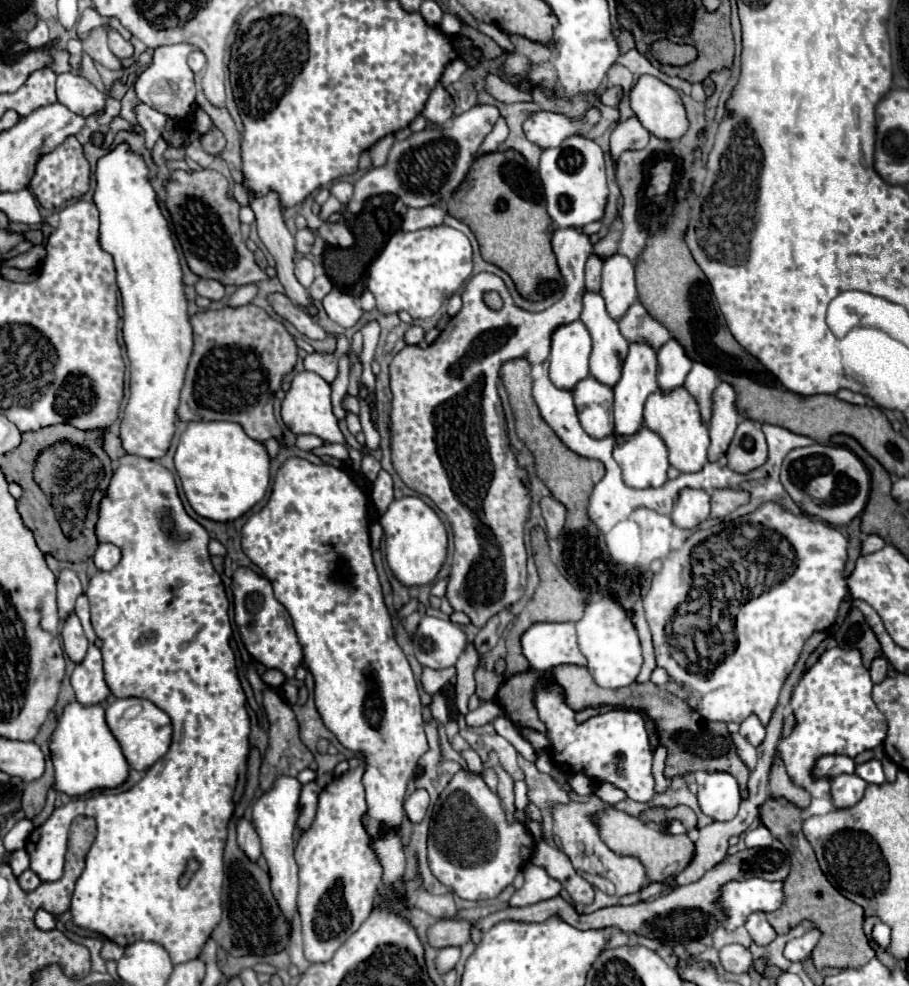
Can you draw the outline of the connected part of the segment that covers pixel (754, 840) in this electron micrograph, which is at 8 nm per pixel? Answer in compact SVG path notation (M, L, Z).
M759 825L753 831L745 833L745 845L747 847L769 847L773 843L773 835L765 825Z

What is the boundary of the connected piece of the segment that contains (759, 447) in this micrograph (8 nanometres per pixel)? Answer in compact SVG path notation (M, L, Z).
M745 419L729 445L727 465L735 473L749 473L767 461L767 443L761 425Z

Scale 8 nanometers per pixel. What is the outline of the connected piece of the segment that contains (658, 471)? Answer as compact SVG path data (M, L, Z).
M647 427L633 437L617 441L613 457L623 471L623 483L627 487L661 487L667 481L667 447L663 439Z

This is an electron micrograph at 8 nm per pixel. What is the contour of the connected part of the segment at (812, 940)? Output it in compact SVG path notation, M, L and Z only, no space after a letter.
M807 929L801 937L797 939L791 939L785 947L785 957L789 961L797 961L797 963L803 963L805 959L811 957L811 951L815 949L815 945L819 943L821 939L821 931L819 929Z

